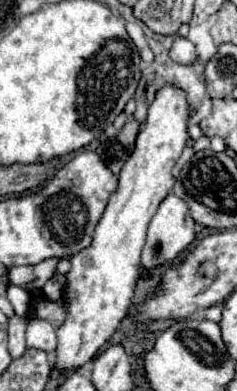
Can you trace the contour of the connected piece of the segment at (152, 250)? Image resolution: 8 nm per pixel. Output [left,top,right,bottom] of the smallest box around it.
[141,193,195,275]

